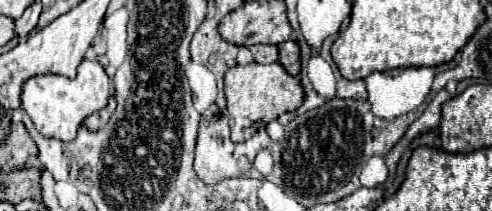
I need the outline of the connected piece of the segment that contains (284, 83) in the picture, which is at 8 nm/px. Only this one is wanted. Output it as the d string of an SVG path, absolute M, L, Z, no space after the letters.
M251 63L245 67L235 65L225 73L225 99L229 111L231 139L235 143L243 143L259 129L261 123L269 123L279 115L297 109L303 103L303 89L299 79L291 77L281 63Z

